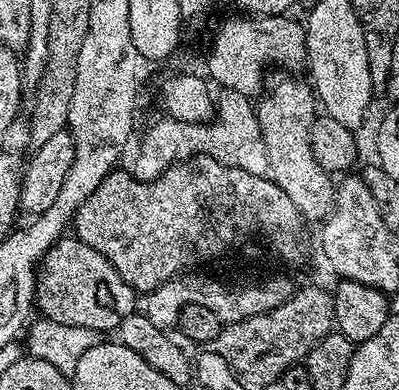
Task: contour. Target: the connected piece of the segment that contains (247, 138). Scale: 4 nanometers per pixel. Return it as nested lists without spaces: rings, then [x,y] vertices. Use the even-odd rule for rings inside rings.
[[[222,90],[216,96],[215,118],[207,123],[184,124],[183,121],[161,117],[141,135],[141,144],[137,147],[137,156],[133,159],[131,173],[145,183],[158,179],[163,172],[189,159],[192,155],[215,157],[225,167],[238,167],[247,173],[269,175],[267,145],[259,129],[257,109],[254,100],[243,93]]]

